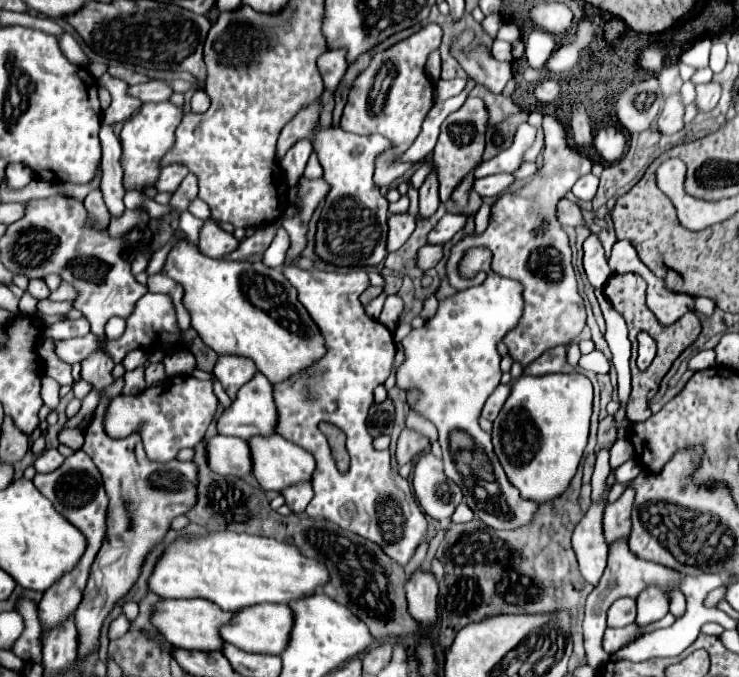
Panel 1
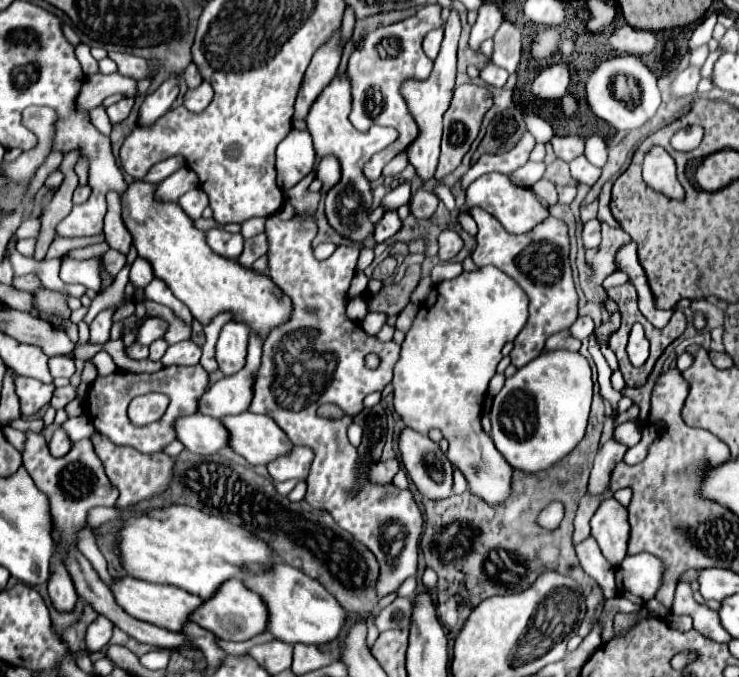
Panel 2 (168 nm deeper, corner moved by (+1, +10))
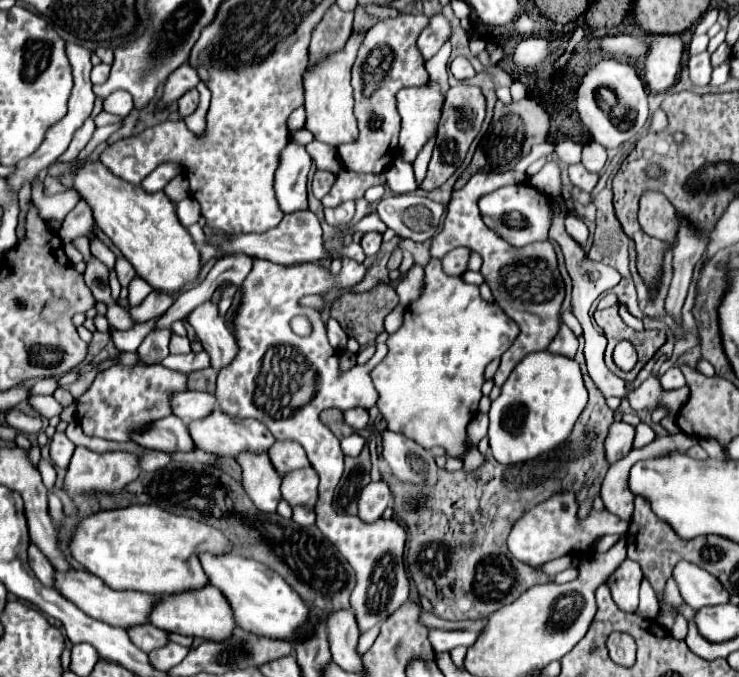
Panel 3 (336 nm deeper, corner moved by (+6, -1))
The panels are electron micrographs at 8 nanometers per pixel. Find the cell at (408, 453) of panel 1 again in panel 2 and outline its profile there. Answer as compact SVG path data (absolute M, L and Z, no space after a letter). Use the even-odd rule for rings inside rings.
M394 456L390 460L384 460L384 462L378 462L372 468L372 480L380 482L380 484L390 484L392 478L394 478L394 474L398 472L398 468L400 468L398 456Z

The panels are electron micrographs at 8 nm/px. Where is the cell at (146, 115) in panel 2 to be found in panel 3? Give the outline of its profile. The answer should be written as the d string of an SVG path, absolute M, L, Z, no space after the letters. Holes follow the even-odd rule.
M183 63L179 69L173 71L173 75L169 75L169 79L165 83L165 93L163 93L163 99L161 99L161 107L165 107L167 103L177 101L179 97L183 97L189 89L197 87L199 81L201 79L197 75L197 69L191 67L189 63Z

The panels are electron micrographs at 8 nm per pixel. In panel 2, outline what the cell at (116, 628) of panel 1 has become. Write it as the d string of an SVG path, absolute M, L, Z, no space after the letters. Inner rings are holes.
M98 616L88 626L88 632L86 632L86 648L90 652L100 652L110 642L112 630L114 630L114 624L106 616Z

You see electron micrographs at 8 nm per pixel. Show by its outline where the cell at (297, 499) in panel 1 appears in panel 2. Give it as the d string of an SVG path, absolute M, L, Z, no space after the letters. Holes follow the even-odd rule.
M294 446L294 456L284 456L282 460L276 460L274 464L268 466L268 472L274 482L284 482L284 480L306 482L312 458L314 454L310 452L310 448Z

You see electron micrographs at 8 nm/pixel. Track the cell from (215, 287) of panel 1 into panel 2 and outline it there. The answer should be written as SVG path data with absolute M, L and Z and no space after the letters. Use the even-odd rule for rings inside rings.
M138 180L122 194L122 216L132 234L138 256L152 264L154 276L162 278L170 286L172 294L190 308L192 316L202 326L208 326L214 316L230 312L232 320L244 324L264 342L274 328L282 326L292 316L290 296L272 282L266 270L256 272L252 268L244 268L238 260L218 256L206 244L204 232L194 228L190 216L186 216L178 204L156 202L154 190L154 184Z

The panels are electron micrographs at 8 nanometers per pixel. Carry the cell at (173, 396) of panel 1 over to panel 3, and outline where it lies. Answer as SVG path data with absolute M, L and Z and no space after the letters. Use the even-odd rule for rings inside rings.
M111 365L97 373L91 387L77 401L77 419L85 435L109 441L129 441L129 433L171 415L169 395L183 391L185 375L163 365Z

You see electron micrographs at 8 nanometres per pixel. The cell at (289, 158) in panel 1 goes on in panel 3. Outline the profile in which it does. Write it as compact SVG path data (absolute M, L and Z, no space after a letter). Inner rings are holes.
M289 143L281 153L281 163L275 175L275 193L285 213L307 209L307 173L311 167L309 153L297 143Z

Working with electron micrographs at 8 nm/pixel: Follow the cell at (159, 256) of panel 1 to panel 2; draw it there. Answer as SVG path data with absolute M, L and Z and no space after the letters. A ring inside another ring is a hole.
M138 256L138 258L134 260L134 264L132 264L132 270L130 270L130 280L132 280L132 284L144 288L152 278L154 278L154 272L152 272L150 262Z

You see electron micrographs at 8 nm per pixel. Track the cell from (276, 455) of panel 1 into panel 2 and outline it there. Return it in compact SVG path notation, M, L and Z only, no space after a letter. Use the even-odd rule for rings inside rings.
M244 412L226 416L222 424L230 432L230 448L244 456L252 466L268 466L276 458L288 456L294 448L290 438L270 416Z

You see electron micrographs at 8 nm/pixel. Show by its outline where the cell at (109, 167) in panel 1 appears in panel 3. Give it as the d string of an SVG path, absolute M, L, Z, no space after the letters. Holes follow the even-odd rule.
M119 257L119 259L117 259L115 273L117 273L119 283L121 283L123 287L127 287L127 285L129 285L129 281L137 275L137 273L135 273L135 269L133 269L133 265L131 265L127 259L123 259L123 257Z

